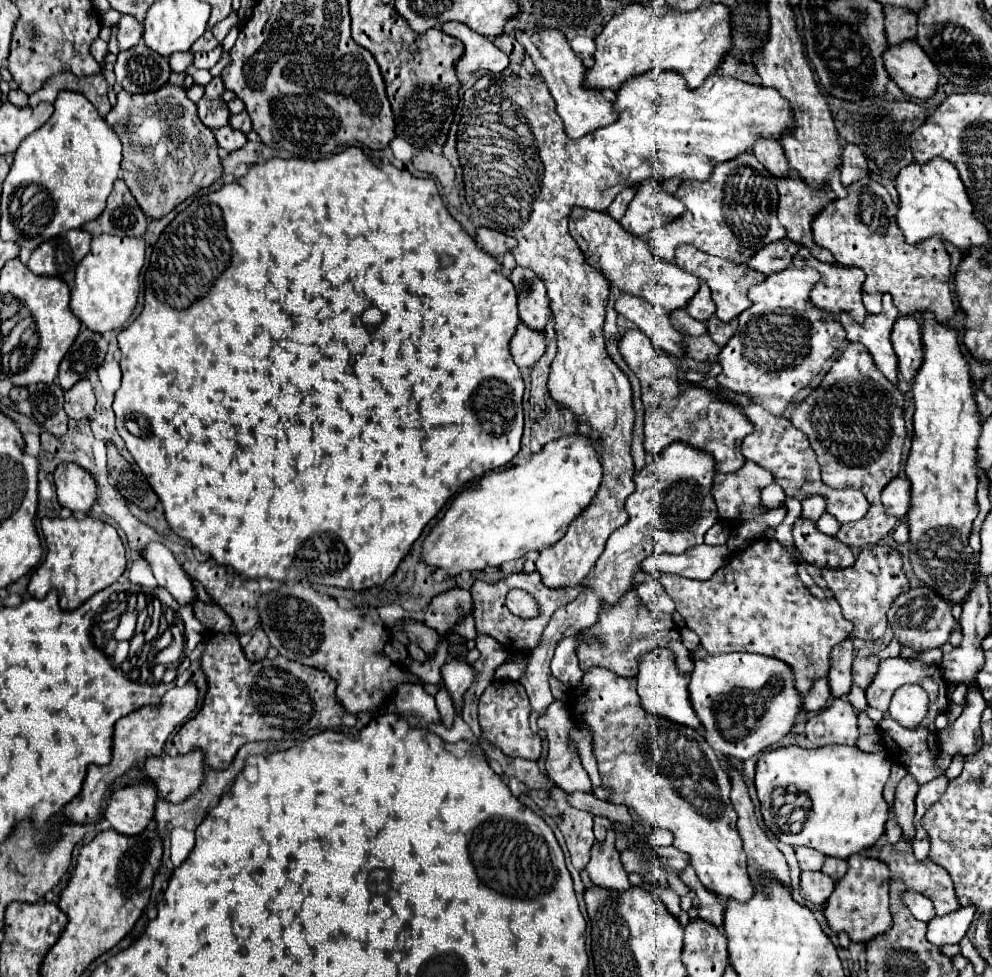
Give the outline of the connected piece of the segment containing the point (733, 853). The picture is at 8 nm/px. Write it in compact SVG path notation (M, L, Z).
M602 667L586 671L580 685L566 693L566 703L574 723L584 725L592 735L592 753L598 761L602 787L612 791L608 801L632 807L644 823L672 831L676 837L674 847L692 855L690 865L706 889L720 897L748 901L754 895L754 887L746 871L746 855L736 831L736 811L730 801L730 775L722 767L714 749L706 743L704 735L670 719L654 717L642 707L634 677L618 677Z

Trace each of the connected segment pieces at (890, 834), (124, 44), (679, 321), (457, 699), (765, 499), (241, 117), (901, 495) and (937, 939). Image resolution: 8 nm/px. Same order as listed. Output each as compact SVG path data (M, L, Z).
M890 817L890 819L886 821L886 837L888 837L888 843L896 843L896 841L900 839L900 835L902 835L900 825L896 823L894 817Z
M122 15L118 25L120 25L120 31L118 31L118 45L120 45L120 49L136 47L140 43L142 31L144 31L142 21L138 21L136 17L132 19L132 15Z
M676 309L672 311L670 315L670 321L672 321L672 327L676 331L680 331L682 335L704 335L706 333L706 325L704 323L698 323L696 319L692 319L684 309Z
M450 659L442 665L440 669L442 679L446 681L446 689L454 701L454 709L456 715L462 713L464 707L464 693L470 689L470 685L476 681L476 669L472 665L468 665L466 661L458 661L458 659Z
M771 484L762 490L761 499L762 505L771 510L784 505L786 496L778 484Z
M242 111L242 113L238 113L238 115L232 115L232 117L230 117L230 127L240 129L240 131L244 131L244 133L252 131L252 123L250 123L248 113Z
M896 477L892 483L888 483L882 491L882 505L888 515L904 519L910 511L910 483L908 483L908 479Z
M968 905L968 907L960 907L954 913L948 913L944 917L934 917L928 923L926 939L938 947L948 945L948 943L960 943L960 939L966 935L966 931L972 923L974 911L976 911L976 907Z

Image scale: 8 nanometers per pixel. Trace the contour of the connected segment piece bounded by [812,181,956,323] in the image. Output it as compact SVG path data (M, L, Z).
M874 181L874 191L862 183L852 183L846 191L848 195L844 199L830 201L814 215L812 233L816 245L828 249L838 263L864 269L866 281L862 285L862 301L866 311L880 313L880 297L890 293L900 313L920 317L924 309L932 309L940 323L948 323L956 313L956 305L952 295L950 255L944 241L940 237L930 237L922 243L908 245L896 227L892 197L880 183Z

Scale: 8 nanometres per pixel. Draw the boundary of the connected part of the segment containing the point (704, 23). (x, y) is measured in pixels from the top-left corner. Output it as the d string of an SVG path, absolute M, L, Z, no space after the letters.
M706 1L694 11L680 11L674 7L652 7L642 3L630 3L622 9L620 15L614 15L602 29L602 33L596 37L596 53L594 53L594 67L586 73L586 85L592 89L612 89L616 91L626 79L636 77L640 73L646 73L648 69L666 69L666 71L678 71L686 77L688 87L700 87L706 77L720 67L726 53L732 47L732 23L730 23L730 9Z

